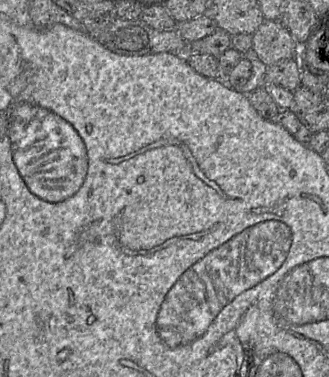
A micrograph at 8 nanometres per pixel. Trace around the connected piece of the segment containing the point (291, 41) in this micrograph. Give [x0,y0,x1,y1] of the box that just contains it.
[252,19,299,66]

